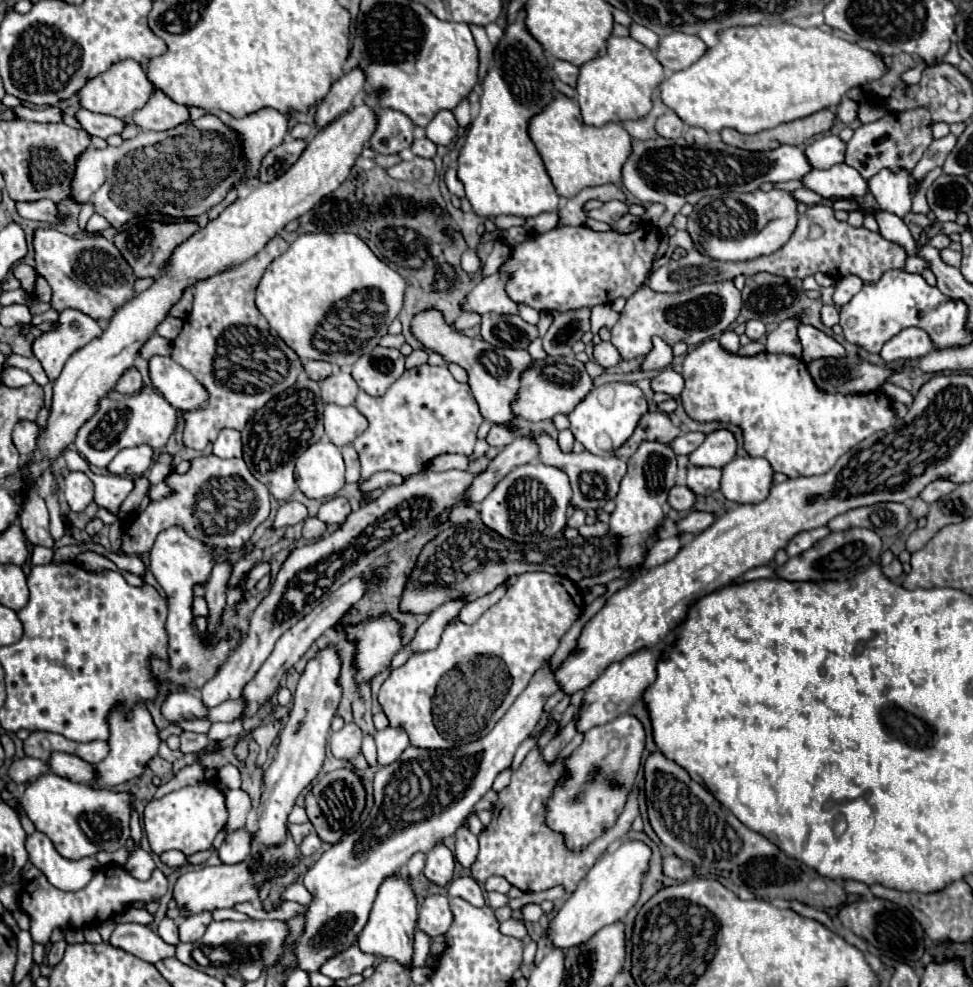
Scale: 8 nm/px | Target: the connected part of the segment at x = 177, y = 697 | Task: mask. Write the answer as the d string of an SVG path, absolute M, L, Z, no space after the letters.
M189 691L169 693L161 705L161 713L171 723L181 721L181 719L191 721L191 719L207 715L207 711L203 711L203 703L199 703L199 697L195 697Z

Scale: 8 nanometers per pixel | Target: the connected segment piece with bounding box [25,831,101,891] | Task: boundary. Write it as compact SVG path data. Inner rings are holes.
M41 831L27 835L25 849L29 853L29 861L37 869L41 869L49 883L53 883L61 891L83 889L91 881L91 875L101 867L95 857L83 857L77 861L65 859L57 853L51 839Z

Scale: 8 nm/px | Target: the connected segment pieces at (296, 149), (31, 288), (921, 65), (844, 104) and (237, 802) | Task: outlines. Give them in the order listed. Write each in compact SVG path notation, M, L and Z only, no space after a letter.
M289 139L289 141L283 141L279 147L273 147L263 157L263 163L259 169L259 181L267 183L283 175L299 159L303 149L305 149L305 141L299 141L299 139Z
M17 263L13 269L11 269L11 273L13 273L13 277L21 283L21 289L23 291L27 291L27 293L35 293L35 281L37 281L37 271L31 267L31 265L27 265L27 263Z
M919 61L915 65L915 67L909 69L902 75L902 79L904 83L907 83L907 85L914 85L919 83L922 72L927 67L926 63L924 61Z
M843 97L841 103L835 109L835 117L837 117L837 121L853 123L857 119L857 103L851 101L851 99L847 99L847 97Z
M243 789L227 791L227 809L229 809L229 821L225 825L227 831L243 829L247 813L251 811L251 799Z

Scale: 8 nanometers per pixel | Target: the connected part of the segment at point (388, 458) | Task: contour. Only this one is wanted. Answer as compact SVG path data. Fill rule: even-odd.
M427 363L405 371L387 389L383 397L371 397L365 391L359 391L355 399L355 407L369 421L369 427L353 441L353 447L359 453L359 461L361 461L361 479L369 479L369 475L377 471L395 471L403 477L411 477L423 471L435 455L441 455L441 453L471 455L473 445L477 441L477 429L483 421L479 405L469 385L455 381L447 367L431 367Z

